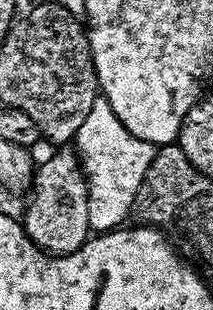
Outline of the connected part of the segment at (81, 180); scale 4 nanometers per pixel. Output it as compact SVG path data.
M56 150L44 165L34 172L32 201L22 215L24 233L46 253L65 256L78 250L90 239L90 206L88 205L88 177L75 151Z

